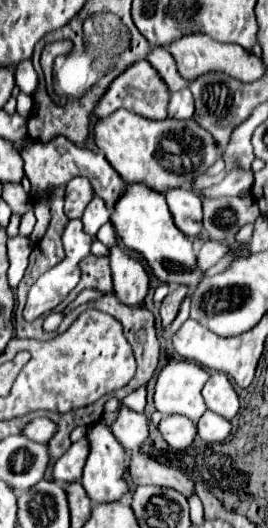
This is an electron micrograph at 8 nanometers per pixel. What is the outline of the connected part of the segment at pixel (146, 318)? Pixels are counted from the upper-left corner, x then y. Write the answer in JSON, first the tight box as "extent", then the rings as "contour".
{"extent":[114,304,160,400],"contour":[[[114,304],[114,316],[122,322],[126,340],[130,342],[134,350],[134,358],[138,360],[138,370],[134,378],[126,384],[126,388],[120,388],[114,392],[114,398],[122,400],[136,388],[144,386],[156,366],[158,366],[158,356],[160,356],[160,342],[156,340],[156,328],[154,328],[154,316],[150,310],[136,306],[130,308],[126,304]]]}

